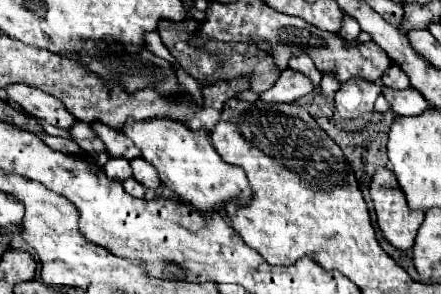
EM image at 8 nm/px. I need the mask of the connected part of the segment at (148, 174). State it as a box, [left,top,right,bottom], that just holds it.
[129,157,159,189]

